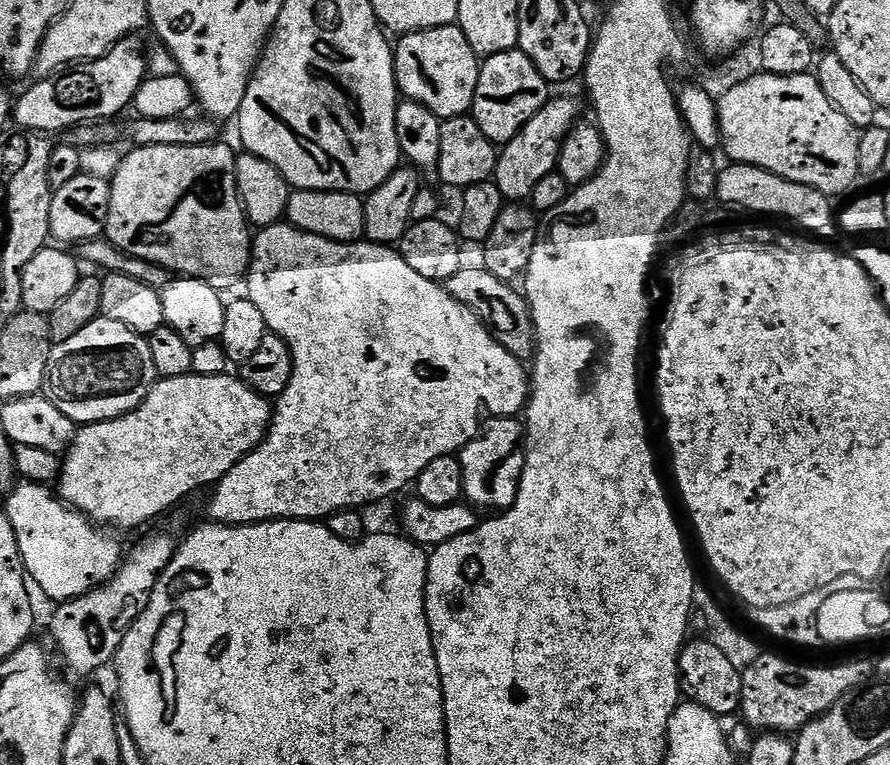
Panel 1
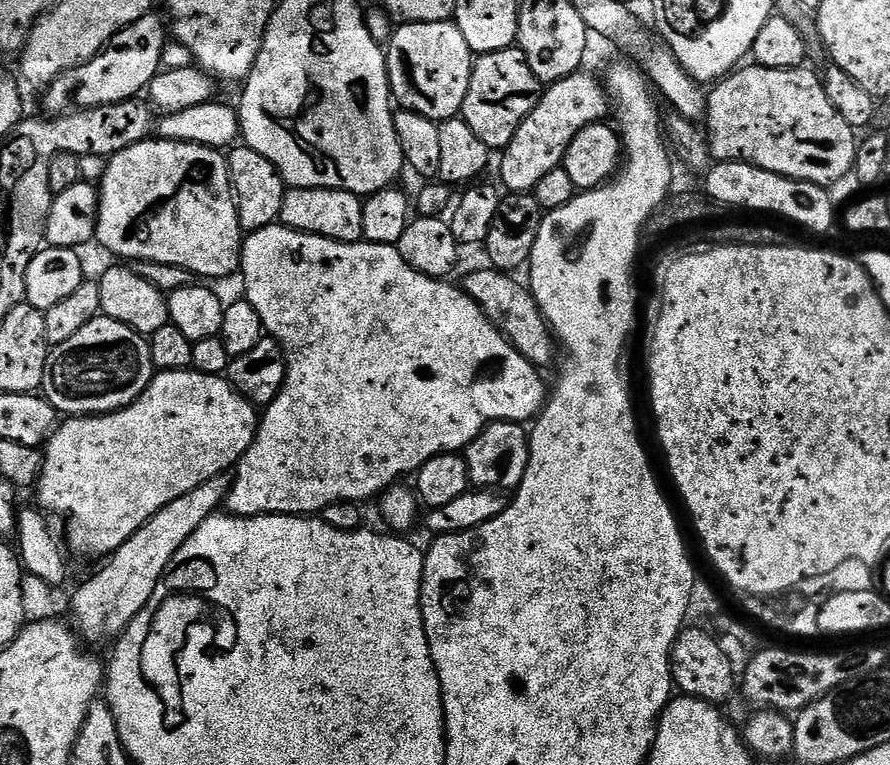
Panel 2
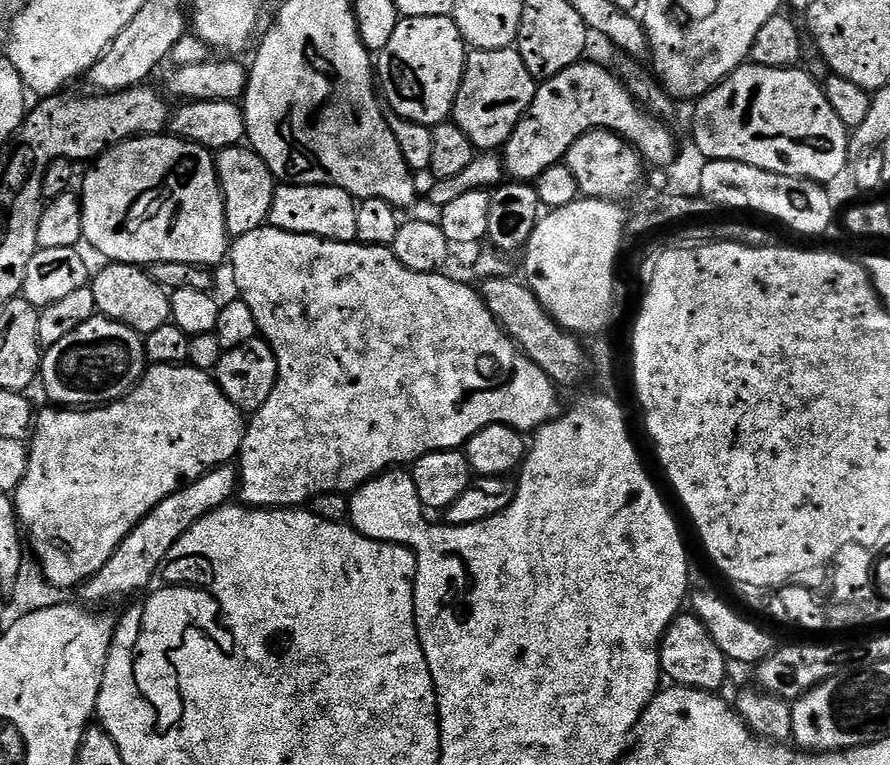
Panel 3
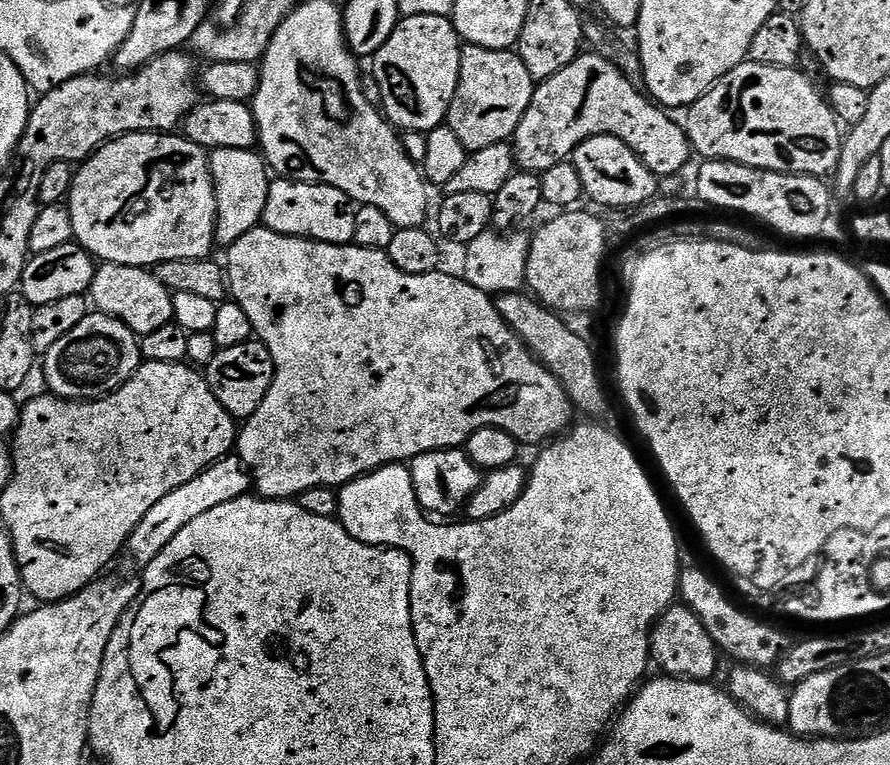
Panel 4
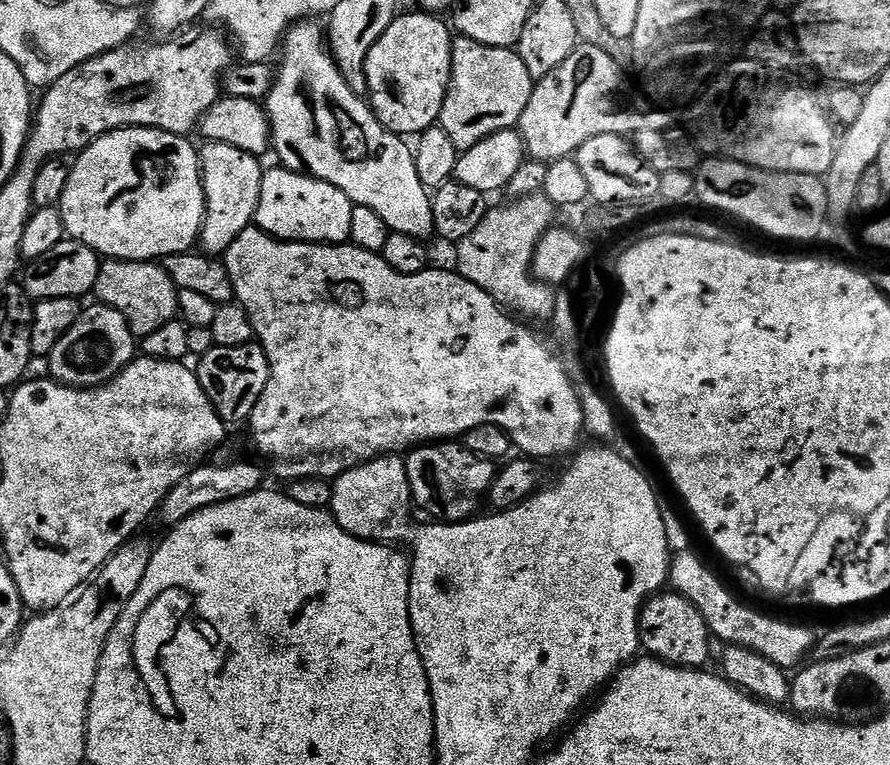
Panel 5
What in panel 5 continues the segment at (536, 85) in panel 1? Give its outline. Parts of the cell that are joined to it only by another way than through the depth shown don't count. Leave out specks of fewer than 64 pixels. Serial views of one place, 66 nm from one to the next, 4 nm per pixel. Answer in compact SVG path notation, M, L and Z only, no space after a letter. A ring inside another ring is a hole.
M460 36L452 42L452 77L446 102L442 102L438 127L450 134L460 153L470 150L470 146L478 146L478 142L490 138L490 134L516 128L522 110L526 110L526 102L530 102L533 87L526 62L522 62L513 49L482 46Z

